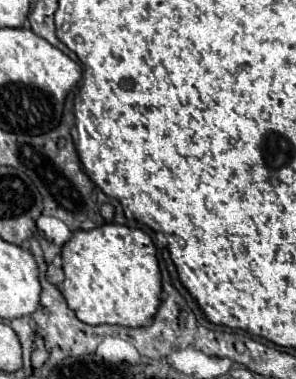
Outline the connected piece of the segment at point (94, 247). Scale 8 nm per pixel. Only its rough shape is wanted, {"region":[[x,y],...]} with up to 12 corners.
{"region":[[74,231],[62,295],[86,325],[152,325],[162,277],[148,233]]}

